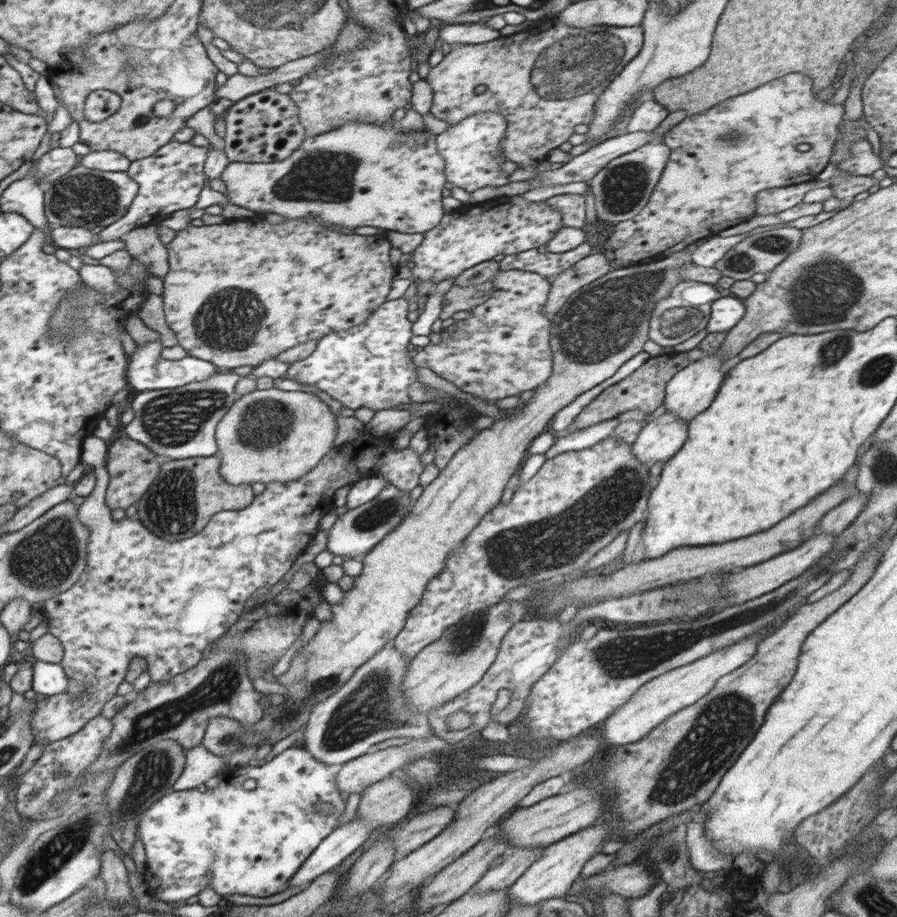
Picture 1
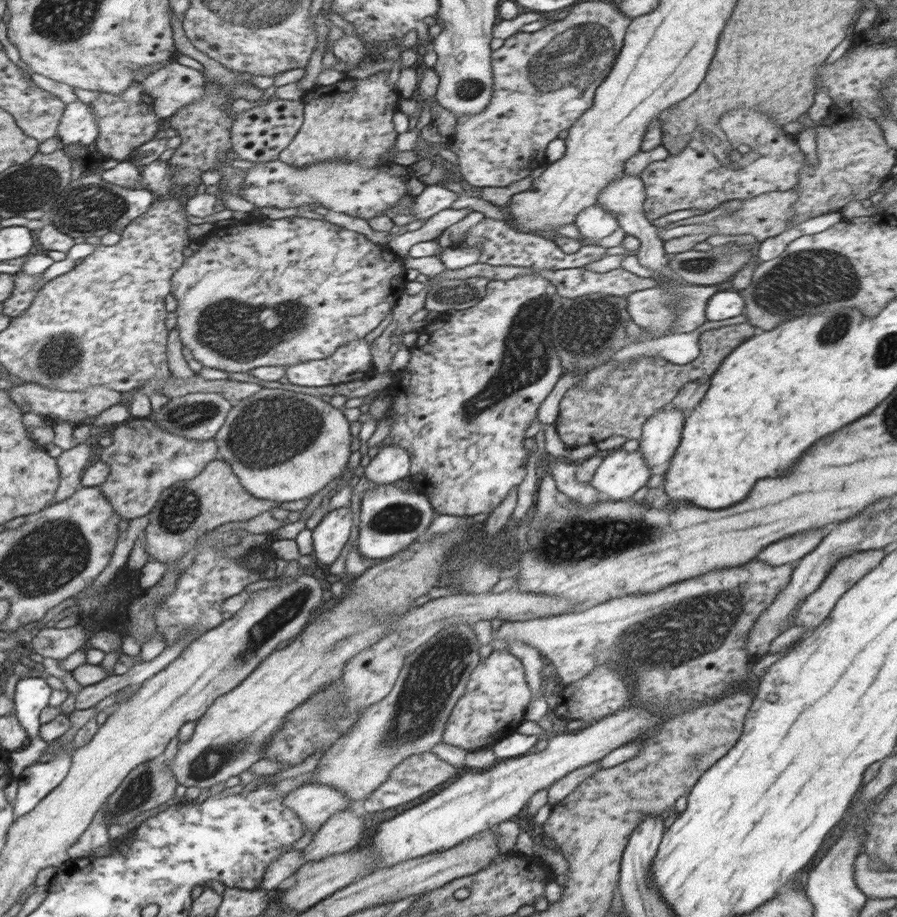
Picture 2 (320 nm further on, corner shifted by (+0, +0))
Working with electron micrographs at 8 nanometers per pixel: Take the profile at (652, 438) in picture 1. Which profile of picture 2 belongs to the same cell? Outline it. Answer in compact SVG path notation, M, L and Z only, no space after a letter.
M620 448L604 458L590 481L591 485L605 500L624 501L625 498L630 498L639 488L642 488L650 481L652 477L651 470L646 465L646 459L642 457L642 452L639 449L634 452L628 452Z

